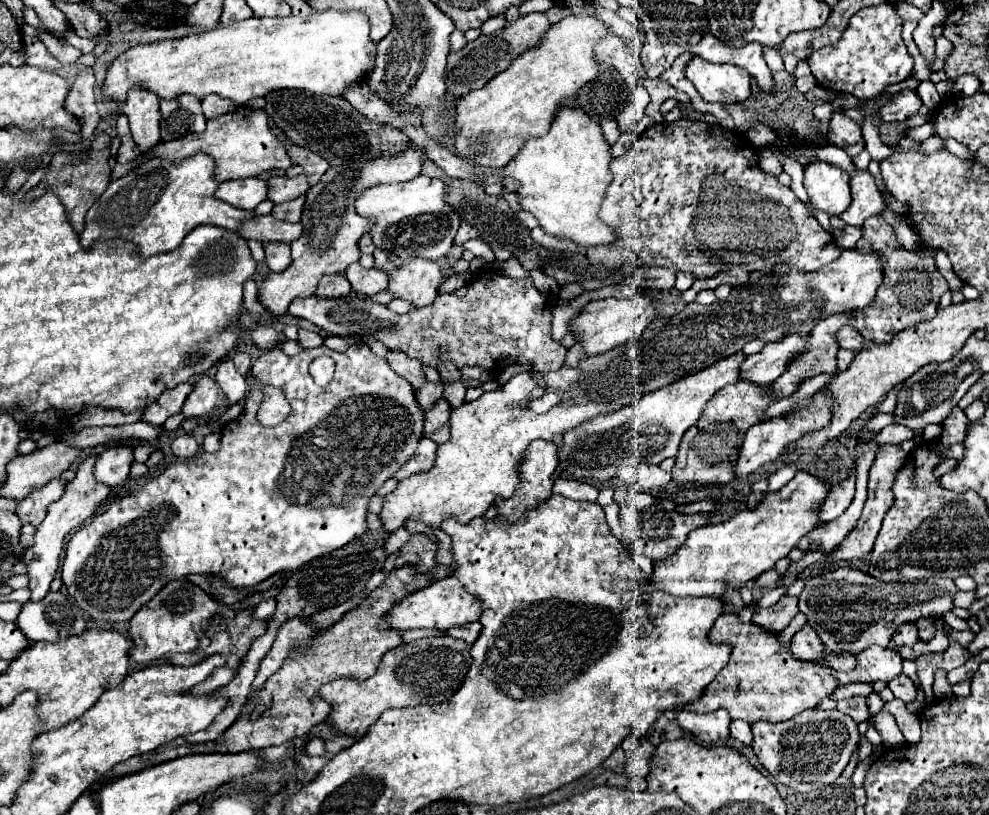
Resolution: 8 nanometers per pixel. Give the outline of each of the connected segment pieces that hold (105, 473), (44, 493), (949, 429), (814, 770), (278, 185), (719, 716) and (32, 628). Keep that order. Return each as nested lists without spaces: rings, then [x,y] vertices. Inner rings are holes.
[[[132,446],[108,448],[102,454],[98,454],[98,462],[94,468],[96,480],[110,486],[120,486],[128,478],[132,462],[134,462]]]
[[[54,479],[46,486],[32,490],[24,500],[18,500],[16,514],[18,514],[20,522],[22,524],[32,524],[36,528],[44,520],[48,504],[62,496],[66,485],[67,482],[61,481],[61,479]]]
[[[958,406],[952,408],[952,412],[946,416],[946,420],[942,424],[943,432],[942,438],[940,438],[940,446],[963,443],[967,435],[968,418]]]
[[[812,708],[780,724],[756,722],[752,724],[752,734],[752,750],[758,762],[768,770],[774,782],[792,788],[796,794],[808,794],[832,784],[848,766],[860,738],[858,726],[850,716],[838,710],[818,712]]]
[[[274,176],[274,178],[268,178],[266,184],[268,184],[268,200],[274,202],[274,204],[294,200],[300,194],[308,192],[308,180],[306,180],[306,176],[298,176],[298,178]]]
[[[716,710],[710,714],[696,714],[696,712],[678,712],[678,724],[684,730],[690,730],[696,738],[704,744],[716,744],[722,738],[730,736],[730,716],[728,710]]]
[[[50,592],[40,602],[26,602],[16,624],[30,642],[66,640],[86,630],[82,610],[64,592]]]

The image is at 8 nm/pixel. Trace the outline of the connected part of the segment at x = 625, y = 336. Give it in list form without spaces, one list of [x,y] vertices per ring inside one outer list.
[[[604,298],[604,300],[594,300],[588,302],[580,314],[572,316],[568,322],[568,330],[574,334],[576,342],[582,344],[584,354],[596,356],[602,352],[608,352],[636,336],[640,336],[650,322],[654,320],[654,306],[646,298],[636,298],[636,300],[618,300],[618,298]]]

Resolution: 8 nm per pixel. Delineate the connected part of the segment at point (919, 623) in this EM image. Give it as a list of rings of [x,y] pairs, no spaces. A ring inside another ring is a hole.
[[[932,618],[916,620],[914,624],[916,624],[918,632],[920,632],[920,640],[928,642],[928,640],[932,640],[932,638],[934,638],[934,632],[936,632],[936,624],[934,624],[934,620],[932,620]]]

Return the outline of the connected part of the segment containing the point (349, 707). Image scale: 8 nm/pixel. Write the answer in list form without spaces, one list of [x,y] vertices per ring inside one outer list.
[[[450,636],[442,638],[422,638],[410,644],[402,644],[396,650],[388,650],[378,670],[372,678],[364,682],[356,680],[334,680],[320,688],[320,700],[328,702],[332,712],[328,714],[328,724],[332,730],[344,736],[362,738],[366,730],[382,716],[388,708],[408,708],[418,704],[438,704],[462,686],[462,680],[472,664],[470,646],[464,640]]]

